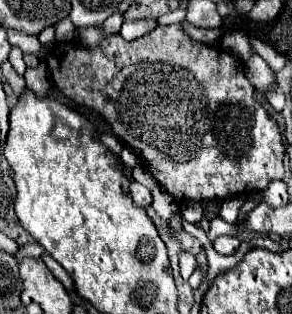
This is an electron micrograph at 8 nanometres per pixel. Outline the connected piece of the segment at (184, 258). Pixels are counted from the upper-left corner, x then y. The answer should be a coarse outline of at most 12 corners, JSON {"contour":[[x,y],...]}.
{"contour":[[191,253],[179,255],[181,277],[189,279],[195,269],[195,257]]}

